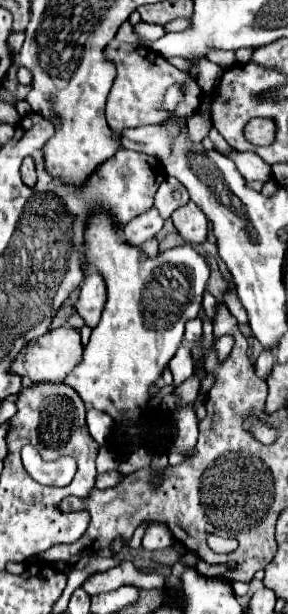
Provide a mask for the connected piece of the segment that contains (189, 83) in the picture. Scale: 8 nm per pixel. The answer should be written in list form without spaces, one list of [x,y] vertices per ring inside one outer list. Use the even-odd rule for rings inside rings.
[[[113,40],[103,50],[103,54],[117,68],[117,78],[115,78],[115,84],[113,84],[113,88],[109,92],[109,100],[107,100],[109,102],[109,128],[115,136],[121,134],[125,128],[163,122],[163,120],[171,118],[173,114],[175,116],[191,116],[201,106],[203,92],[201,92],[197,80],[191,74],[171,66],[161,54],[153,52],[151,48],[141,46],[141,44],[123,44],[123,42]],[[175,84],[181,86],[183,100],[177,104],[175,112],[169,112],[163,108],[163,98],[165,98],[165,92],[169,90],[169,86],[175,86]]]

